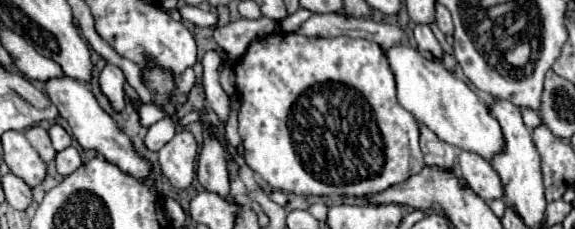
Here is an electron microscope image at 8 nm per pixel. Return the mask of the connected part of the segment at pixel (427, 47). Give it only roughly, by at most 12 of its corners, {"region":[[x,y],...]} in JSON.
{"region":[[415,25],[419,53],[433,61],[443,59],[443,49],[429,25]]}

